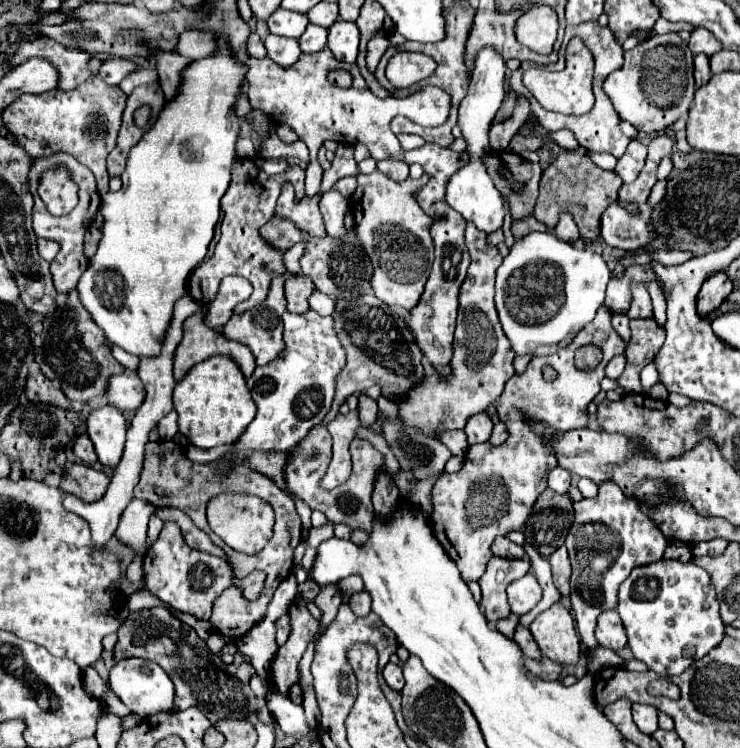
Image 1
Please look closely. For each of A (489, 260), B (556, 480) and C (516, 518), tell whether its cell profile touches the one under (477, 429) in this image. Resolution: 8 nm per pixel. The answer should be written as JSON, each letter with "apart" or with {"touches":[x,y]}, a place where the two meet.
{"A":{"touches":[473,415]},"B":"apart","C":{"touches":[479,443]}}

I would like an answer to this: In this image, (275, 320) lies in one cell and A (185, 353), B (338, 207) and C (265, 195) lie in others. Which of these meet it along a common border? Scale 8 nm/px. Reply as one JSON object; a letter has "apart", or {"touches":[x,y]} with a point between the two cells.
{"A":{"touches":[242,343]},"B":"apart","C":{"touches":[266,296]}}

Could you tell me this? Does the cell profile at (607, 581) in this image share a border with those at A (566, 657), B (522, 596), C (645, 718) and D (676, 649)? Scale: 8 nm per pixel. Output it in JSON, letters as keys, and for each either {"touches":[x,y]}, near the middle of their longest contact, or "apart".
{"A":{"touches":[575,626]},"B":"apart","C":"apart","D":{"touches":[630,573]}}

